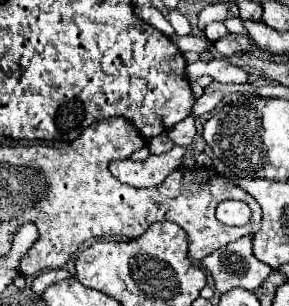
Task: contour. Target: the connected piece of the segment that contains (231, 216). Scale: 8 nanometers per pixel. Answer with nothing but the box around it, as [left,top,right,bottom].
[215,200,251,226]

